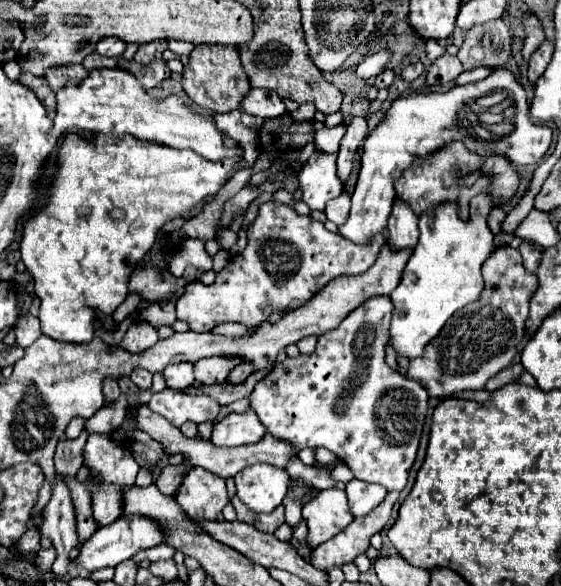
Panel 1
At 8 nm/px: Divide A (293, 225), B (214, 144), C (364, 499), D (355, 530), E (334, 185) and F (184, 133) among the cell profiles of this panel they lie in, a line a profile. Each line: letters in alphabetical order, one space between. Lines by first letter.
A
B F
C
D
E

